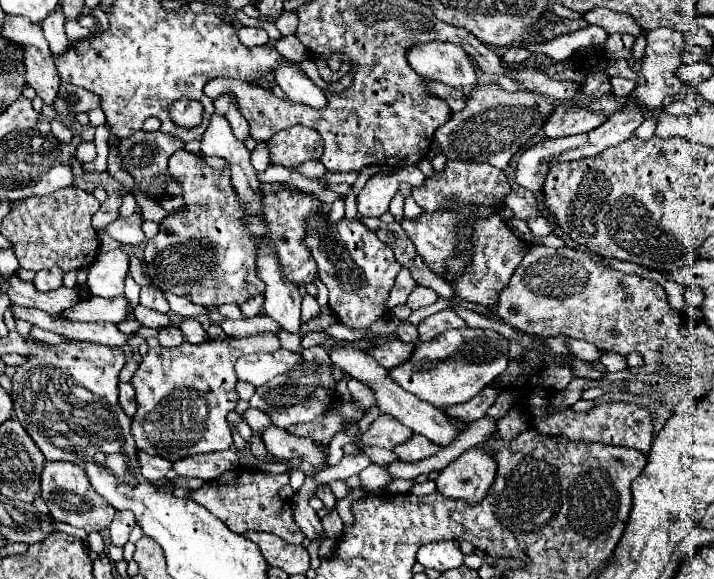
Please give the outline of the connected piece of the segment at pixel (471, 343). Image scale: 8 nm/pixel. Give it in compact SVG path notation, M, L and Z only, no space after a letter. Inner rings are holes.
M449 329L427 343L419 343L405 363L389 369L389 377L419 399L439 409L447 409L451 405L467 403L499 377L507 369L507 353L509 341L491 329Z

